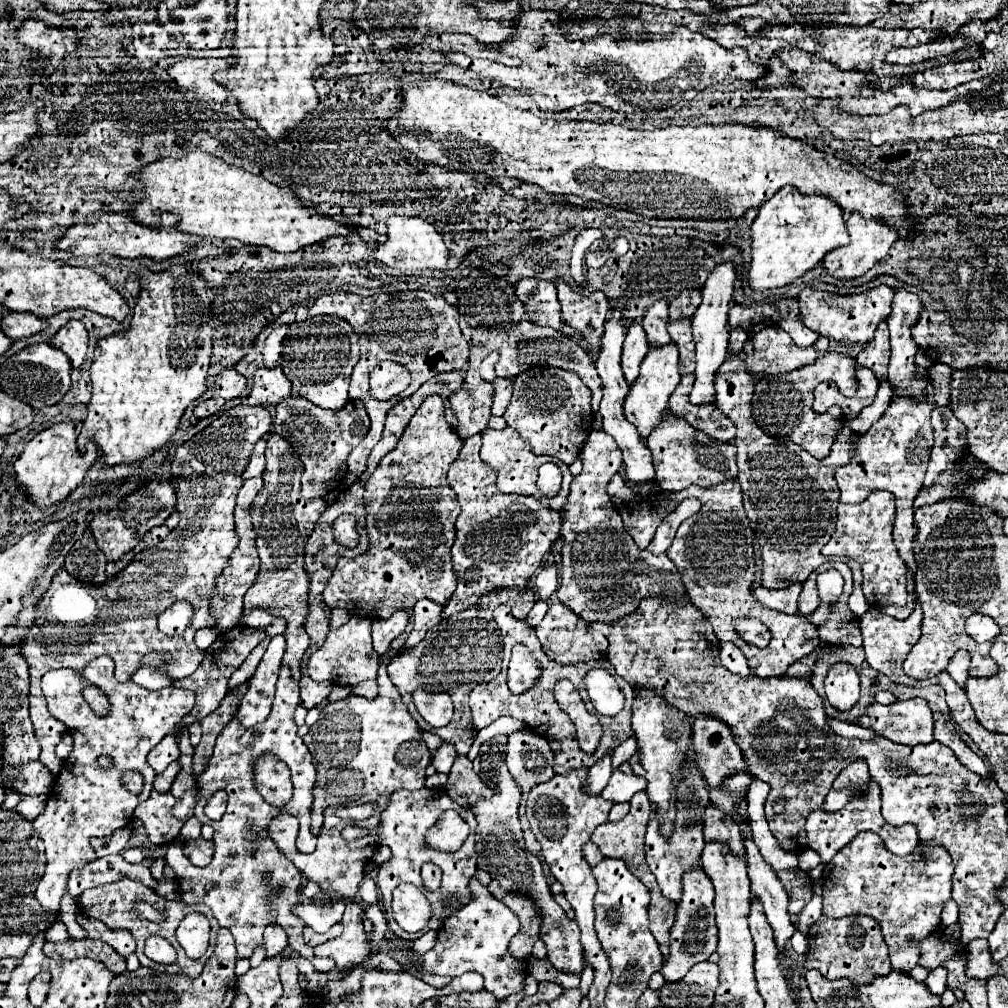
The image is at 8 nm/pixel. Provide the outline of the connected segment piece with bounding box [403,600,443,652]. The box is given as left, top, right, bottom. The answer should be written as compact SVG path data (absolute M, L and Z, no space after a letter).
M419 600L415 604L415 608L413 608L413 630L411 630L411 634L409 634L407 642L405 642L403 652L407 652L409 648L417 646L425 638L425 634L435 624L441 622L441 618L439 618L439 612L441 610L443 610L443 606L439 606L435 602L427 602L427 600Z

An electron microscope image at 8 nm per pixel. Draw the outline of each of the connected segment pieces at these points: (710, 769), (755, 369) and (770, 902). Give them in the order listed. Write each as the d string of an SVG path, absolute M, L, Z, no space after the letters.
M695 718L693 750L699 770L709 786L721 786L735 772L745 772L745 762L739 746L731 738L731 730L713 718Z
M763 328L759 334L751 336L751 342L753 356L745 356L745 368L753 376L791 372L813 364L817 358L813 346L799 348L781 328Z
M745 838L743 846L745 846L745 852L747 852L747 872L749 872L749 880L751 880L751 892L753 892L753 896L759 896L761 902L763 902L763 906L765 906L765 914L767 914L767 920L769 920L769 924L771 924L771 928L773 928L775 944L777 944L777 950L779 950L779 966L781 966L783 976L785 976L785 980L787 980L789 994L791 994L793 1002L797 1004L797 1002L799 1002L799 998L797 998L797 988L795 988L795 986L791 984L791 980L789 980L789 978L791 978L791 972L789 972L789 966L785 964L785 956L783 956L783 952L785 952L785 948L787 948L787 940L795 934L795 926L791 924L789 912L787 912L787 892L785 892L781 880L777 878L777 874L773 872L773 868L771 868L771 866L763 860L763 856L759 854L759 848L755 848L755 842L753 842L751 838Z

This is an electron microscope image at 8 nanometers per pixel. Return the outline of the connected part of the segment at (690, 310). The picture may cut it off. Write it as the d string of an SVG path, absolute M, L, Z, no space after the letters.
M685 290L681 296L677 296L675 300L669 302L669 320L681 320L681 318L693 318L695 310L701 304L701 294L697 290Z

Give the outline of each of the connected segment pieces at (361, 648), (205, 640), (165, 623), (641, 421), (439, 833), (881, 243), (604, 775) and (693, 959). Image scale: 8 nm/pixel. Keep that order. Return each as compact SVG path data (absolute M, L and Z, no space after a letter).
M351 618L345 626L329 630L325 644L309 660L309 676L317 682L329 680L337 686L355 686L363 680L375 680L377 666L379 666L379 656L371 646L371 620Z
M205 628L205 630L197 630L197 634L195 634L195 644L201 648L201 650L207 650L213 642L215 642L215 638L219 636L219 632L215 632L213 628Z
M175 602L159 616L159 630L163 634L179 634L187 628L193 618L193 608L189 602Z
M675 344L663 346L659 350L651 348L649 354L645 356L643 364L641 364L641 374L635 380L635 384L629 390L629 396L625 398L625 418L629 422L635 424L635 428L639 430L641 438L647 440L647 436L655 430L655 426L661 422L663 418L663 410L667 408L669 396L675 392L681 376L679 376L679 368L677 368L677 350Z
M454 810L441 814L435 826L427 832L425 844L439 852L455 852L469 836L469 826Z
M851 214L847 224L847 232L851 242L839 250L833 250L831 254L827 254L823 258L823 266L827 270L827 274L835 276L837 280L849 280L849 278L859 278L863 276L867 270L871 270L879 260L883 260L889 252L889 248L893 246L893 242L899 238L897 230L891 230L889 226L883 226L883 222L875 222L875 220L865 220L861 214Z
M605 756L593 768L589 768L587 782L583 784L583 792L601 794L609 782L609 778L611 778L611 756Z
M695 866L695 870L687 872L683 878L683 900L677 904L677 920L671 928L671 954L667 962L663 964L661 974L665 976L665 982L679 982L693 964L707 960L715 948L717 948L717 924L715 924L715 910L713 910L713 884L707 880L707 874L703 874L701 866Z

